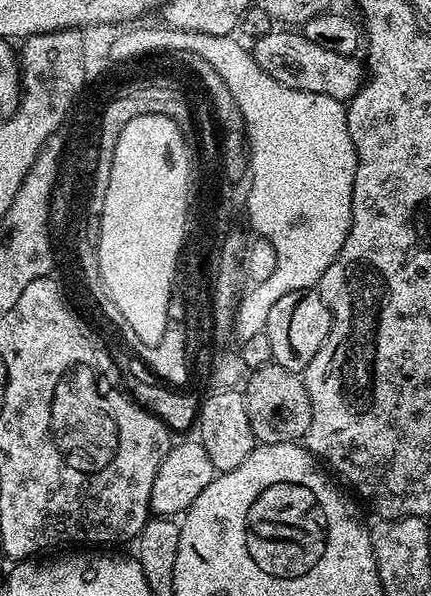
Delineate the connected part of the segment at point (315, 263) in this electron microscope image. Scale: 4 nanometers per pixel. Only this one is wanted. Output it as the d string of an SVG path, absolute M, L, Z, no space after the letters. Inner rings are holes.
M146 27L143 31L130 31L130 35L122 35L122 39L118 39L118 47L114 47L114 55L132 55L153 47L195 52L196 57L204 57L204 61L208 61L216 69L216 73L220 73L220 81L228 85L228 91L237 96L238 103L246 112L254 145L255 182L250 201L251 214L257 227L261 227L273 240L278 249L279 261L273 279L266 286L258 287L253 298L243 299L239 319L233 330L239 335L239 340L245 341L265 332L268 309L272 309L272 305L276 305L276 301L280 301L284 293L313 288L324 269L328 269L328 265L332 265L332 261L340 253L352 221L352 185L358 158L352 137L348 137L343 100L324 97L320 93L304 93L300 89L288 89L280 85L280 81L268 77L268 73L264 73L264 69L256 65L253 54L247 48L245 51L236 40L234 35L182 35L176 30L167 32Z

